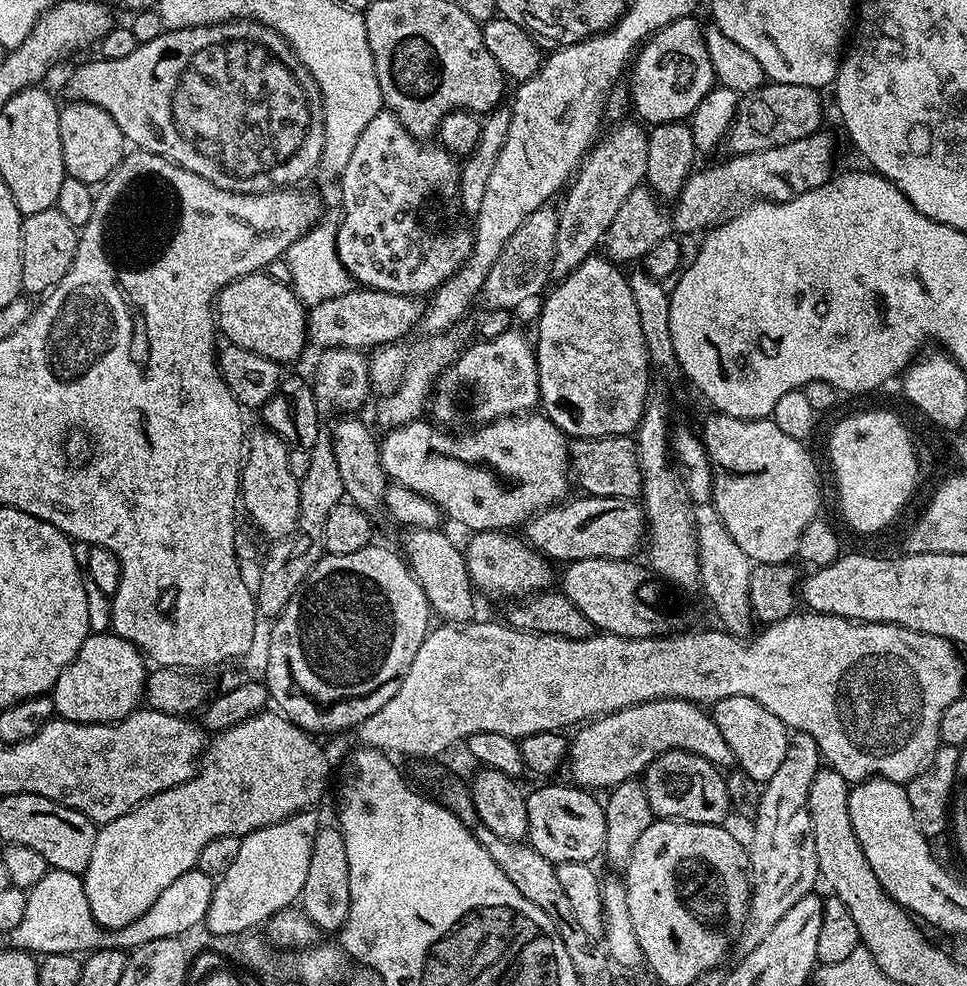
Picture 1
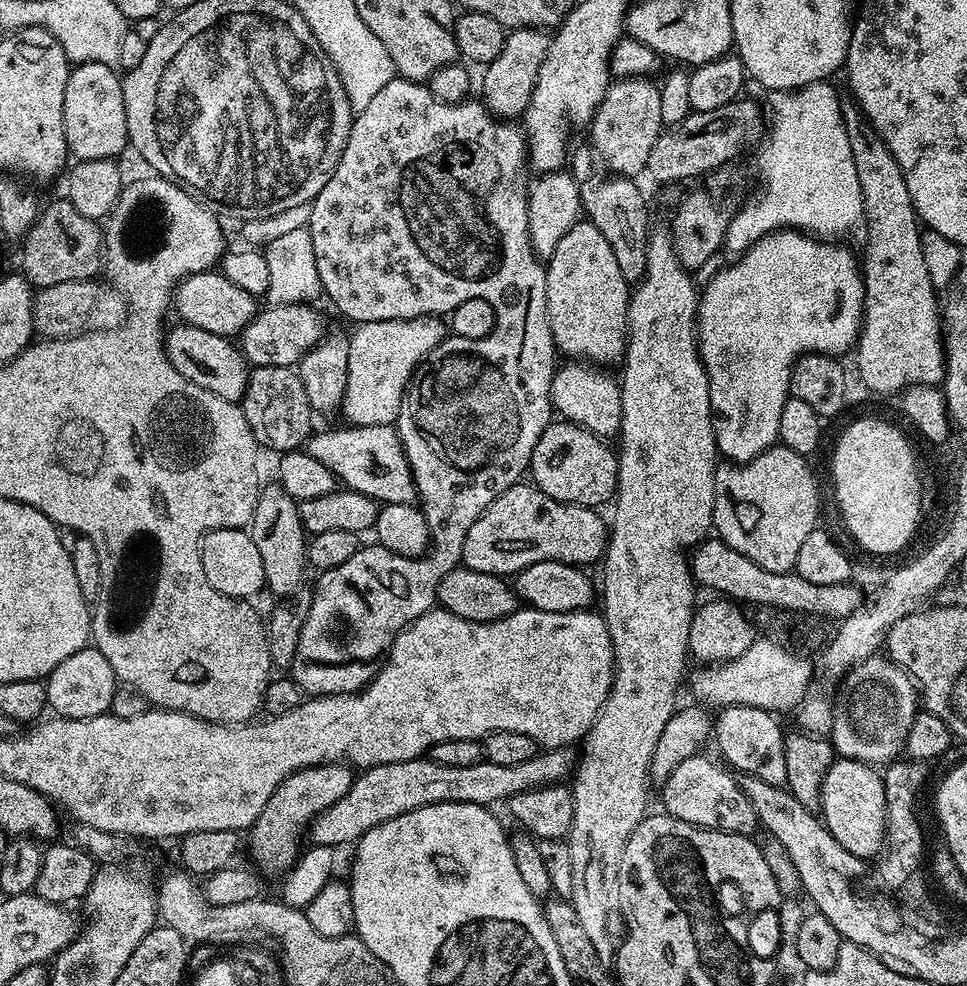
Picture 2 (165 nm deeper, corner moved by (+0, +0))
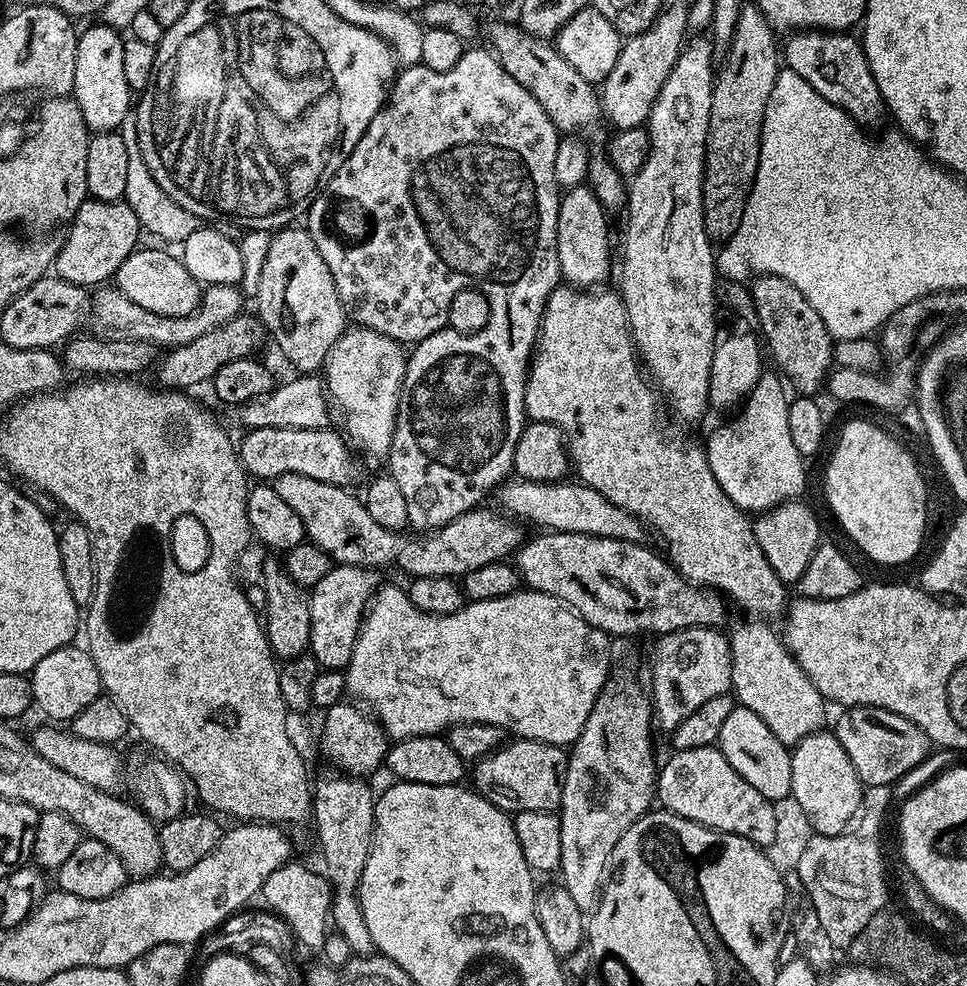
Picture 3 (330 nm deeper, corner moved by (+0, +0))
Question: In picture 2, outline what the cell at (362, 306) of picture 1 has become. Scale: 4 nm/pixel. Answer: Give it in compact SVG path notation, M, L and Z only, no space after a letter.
M311 303L306 304L273 304L257 311L255 318L244 327L238 337L238 347L243 352L249 365L282 366L291 368L299 365L306 353L326 335L324 316Z

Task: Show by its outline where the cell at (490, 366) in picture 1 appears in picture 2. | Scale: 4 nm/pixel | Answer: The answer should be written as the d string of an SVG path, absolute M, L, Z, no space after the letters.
M397 78L386 82L382 90L378 90L366 110L355 113L352 129L346 142L346 150L342 150L342 158L326 186L312 201L312 213L308 219L308 233L314 242L314 263L318 266L320 287L325 297L332 299L332 304L353 323L366 321L413 320L424 316L446 316L462 306L467 299L486 298L496 311L496 325L486 338L467 340L449 335L428 355L412 376L408 389L404 392L404 401L395 422L395 429L400 433L400 441L416 483L419 503L424 510L424 517L430 521L430 547L423 556L403 556L386 550L381 544L372 542L370 546L361 547L359 552L350 558L350 562L342 562L342 566L334 566L334 570L319 573L316 588L311 589L312 600L308 603L306 622L302 626L302 634L298 638L298 650L292 659L290 678L300 687L301 693L313 696L333 696L358 692L367 688L372 677L376 675L377 661L391 648L394 638L407 624L411 624L422 614L431 612L436 604L436 587L441 576L450 570L461 567L462 546L466 542L466 534L470 534L470 526L478 522L478 518L489 506L501 496L507 488L512 487L521 479L520 476L529 471L532 463L532 451L538 446L538 438L542 438L542 430L553 423L552 407L552 374L558 367L558 353L552 343L548 303L546 302L547 267L541 257L532 249L532 239L528 229L528 196L530 180L524 174L526 169L526 137L519 127L512 122L501 122L484 107L479 99L469 98L458 104L443 104L429 90L427 83Z

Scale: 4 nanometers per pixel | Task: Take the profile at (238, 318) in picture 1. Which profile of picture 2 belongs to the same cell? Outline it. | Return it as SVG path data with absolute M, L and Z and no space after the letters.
M209 270L207 272L199 272L193 276L188 276L181 280L176 286L174 293L174 312L180 315L179 319L190 326L198 326L198 330L210 330L210 334L218 334L229 338L239 337L250 321L255 318L258 311L257 297L246 294L246 290L234 286L234 282L230 282L225 278L223 272L219 270Z

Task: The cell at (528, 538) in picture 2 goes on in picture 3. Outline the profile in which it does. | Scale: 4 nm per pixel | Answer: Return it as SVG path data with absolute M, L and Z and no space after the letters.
M282 474L278 479L271 481L271 485L272 489L278 494L278 498L282 498L282 502L286 502L286 506L290 506L290 510L294 510L294 514L298 514L298 518L302 518L305 537L307 537L311 543L320 547L322 551L324 551L337 565L349 564L355 568L367 568L369 570L381 570L380 568L401 568L402 571L409 572L407 575L412 578L418 576L451 576L453 578L462 578L474 570L482 570L482 566L490 566L491 564L498 564L507 561L526 539L526 533L520 529L523 527L521 527L515 519L509 518L507 515L501 514L499 511L496 511L496 513L480 512L484 510L473 510L466 514L462 514L458 518L454 518L449 524L444 524L441 528L429 531L427 534L424 534L424 537L422 537L421 540L419 540L416 536L408 536L409 533L407 531L395 532L394 530L386 530L386 526L378 526L378 522L374 522L374 518L370 518L370 514L366 511L363 499L361 499L359 495L351 496L351 494L347 492L349 489L339 484L318 482L318 478L306 478L306 474Z

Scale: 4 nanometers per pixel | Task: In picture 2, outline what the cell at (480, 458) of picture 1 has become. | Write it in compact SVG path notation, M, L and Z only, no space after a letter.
M391 424L382 426L343 426L338 432L320 432L308 437L306 450L326 466L349 489L386 504L410 504L417 499L416 483L400 441Z

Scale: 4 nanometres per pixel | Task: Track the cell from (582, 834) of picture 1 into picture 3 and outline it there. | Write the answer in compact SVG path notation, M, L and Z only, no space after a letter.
M513 739L488 756L475 761L470 780L475 791L503 812L515 814L522 810L556 812L562 802L562 786L568 765L568 752L559 744L537 740Z

